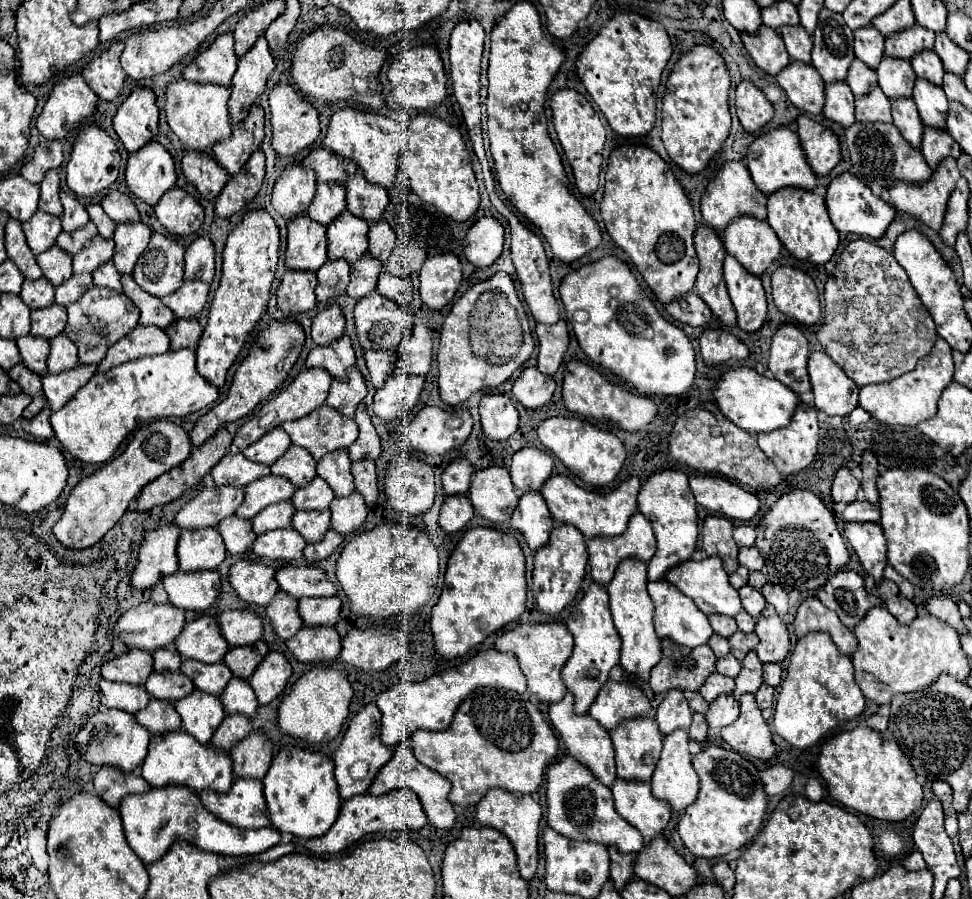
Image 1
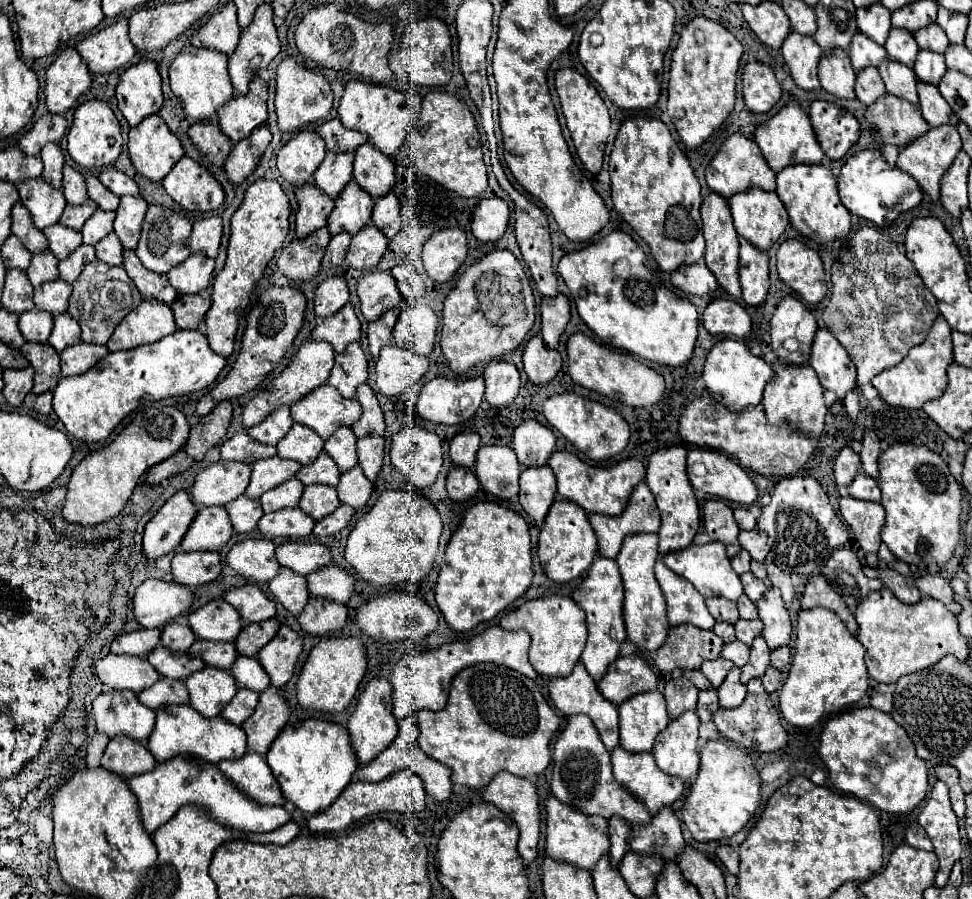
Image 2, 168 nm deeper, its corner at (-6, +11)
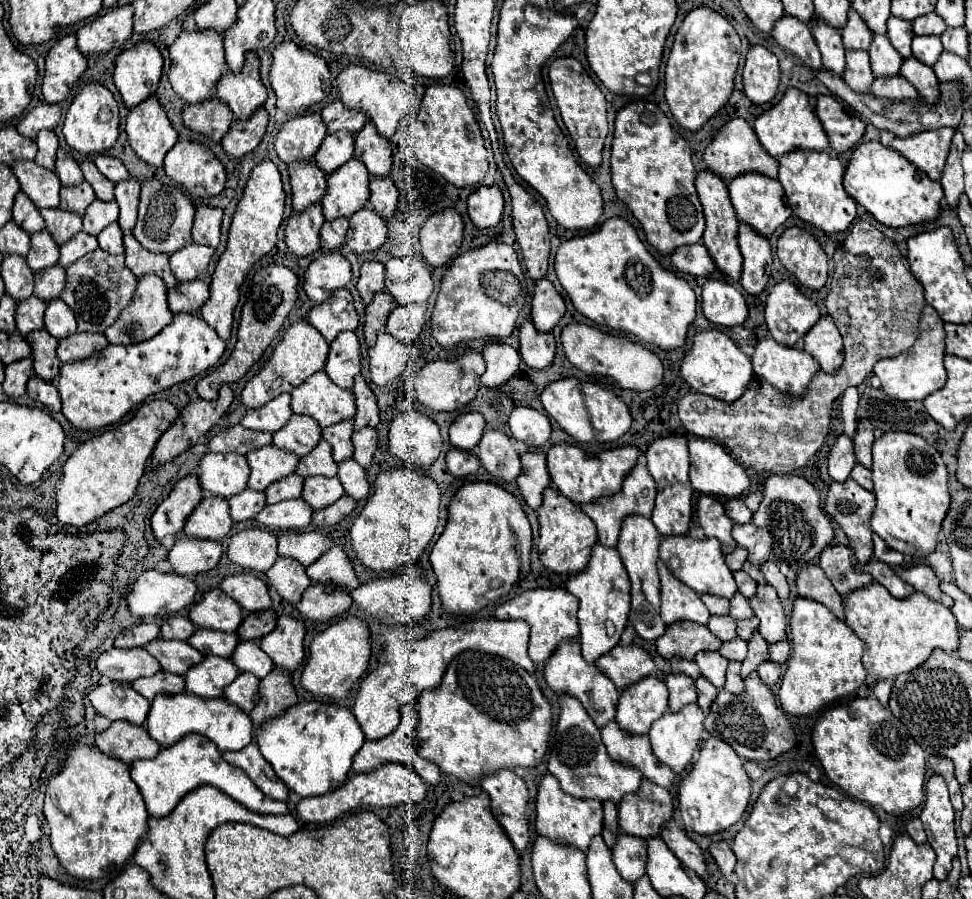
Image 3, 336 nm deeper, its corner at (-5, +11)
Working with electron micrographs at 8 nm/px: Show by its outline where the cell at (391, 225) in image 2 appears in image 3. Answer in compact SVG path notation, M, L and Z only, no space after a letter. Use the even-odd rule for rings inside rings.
M383 177L383 179L371 179L369 183L369 189L371 189L371 197L369 197L369 203L373 207L373 211L389 221L397 209L397 189L393 185L393 181L389 177Z

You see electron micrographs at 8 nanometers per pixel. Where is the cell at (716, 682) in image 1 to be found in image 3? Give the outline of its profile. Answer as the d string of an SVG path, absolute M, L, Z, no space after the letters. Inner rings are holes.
M703 651L703 653L697 653L695 663L699 665L703 677L709 683L713 683L717 689L723 687L723 683L725 683L725 669L729 665L729 661L725 657L721 657L715 651Z

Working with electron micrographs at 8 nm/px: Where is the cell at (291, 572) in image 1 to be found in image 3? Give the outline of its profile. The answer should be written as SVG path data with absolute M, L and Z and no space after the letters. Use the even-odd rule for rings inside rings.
M283 533L279 537L279 555L291 557L301 565L309 567L315 563L327 549L333 547L333 541L321 533Z

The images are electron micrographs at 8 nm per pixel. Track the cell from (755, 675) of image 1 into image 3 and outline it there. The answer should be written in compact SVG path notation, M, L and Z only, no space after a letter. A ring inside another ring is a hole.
M755 631L753 637L749 639L749 653L743 661L743 667L741 667L741 677L745 679L751 671L757 671L757 667L767 661L769 655L767 655L767 641Z

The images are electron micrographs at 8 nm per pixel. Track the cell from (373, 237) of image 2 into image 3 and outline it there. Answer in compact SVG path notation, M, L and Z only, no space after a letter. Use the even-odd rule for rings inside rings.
M365 207L351 217L351 225L347 233L347 247L353 253L357 255L371 253L379 249L385 241L387 241L385 221L371 207Z

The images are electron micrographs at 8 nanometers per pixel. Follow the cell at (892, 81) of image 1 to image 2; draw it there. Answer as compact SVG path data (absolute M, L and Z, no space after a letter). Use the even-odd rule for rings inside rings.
M892 27L890 29L890 35L888 35L888 41L884 43L888 55L908 67L914 65L916 61L916 55L918 55L918 43L914 41L912 33L908 29L898 29L898 27Z

